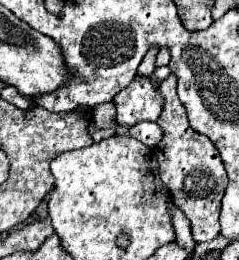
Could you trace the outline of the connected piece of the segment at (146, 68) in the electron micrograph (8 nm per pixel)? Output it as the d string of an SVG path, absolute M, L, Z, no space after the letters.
M150 47L150 49L148 49L148 53L144 55L144 59L142 59L140 67L138 67L138 73L140 73L140 75L150 77L150 75L154 73L154 69L156 69L156 65L154 65L154 61L156 61L156 53L158 53L158 47Z

